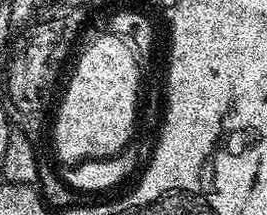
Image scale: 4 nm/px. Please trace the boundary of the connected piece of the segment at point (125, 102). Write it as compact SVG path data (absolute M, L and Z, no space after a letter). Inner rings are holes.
M101 33L81 53L64 96L61 99L59 96L54 122L50 127L56 155L64 165L87 159L105 159L118 154L133 142L136 102L140 99L140 67L134 53L130 53L130 49L126 49L118 37L107 33Z

